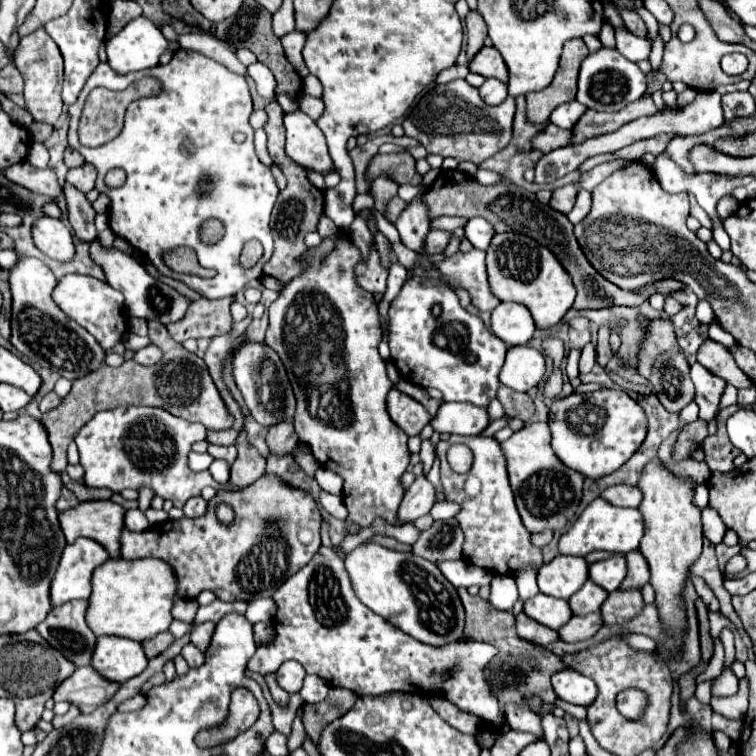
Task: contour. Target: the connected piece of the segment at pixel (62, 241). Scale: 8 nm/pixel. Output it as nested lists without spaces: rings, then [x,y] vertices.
[[[39,218],[33,226],[33,240],[43,254],[57,262],[69,262],[75,256],[73,232],[59,218]]]

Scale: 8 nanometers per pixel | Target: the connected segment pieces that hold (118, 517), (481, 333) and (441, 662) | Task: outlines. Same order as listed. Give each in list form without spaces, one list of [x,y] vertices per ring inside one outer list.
[[[111,500],[79,502],[75,508],[59,512],[59,524],[67,544],[79,536],[93,538],[109,550],[111,558],[119,556],[119,534],[123,530],[125,510]]]
[[[423,194],[409,202],[395,222],[395,228],[399,230],[403,246],[423,258],[419,258],[419,262],[409,270],[401,292],[389,308],[391,360],[399,368],[401,378],[423,388],[441,390],[445,402],[489,406],[497,396],[499,370],[503,368],[507,346],[491,330],[485,330],[479,316],[473,316],[459,306],[455,288],[447,286],[437,266],[427,260],[425,236],[431,228],[427,222],[427,208],[423,206]]]
[[[321,546],[319,552],[313,556],[313,560],[307,566],[303,566],[297,574],[293,574],[271,598],[277,604],[277,616],[275,616],[277,622],[273,620],[275,636],[271,642],[257,646],[257,652],[247,664],[247,670],[267,676],[271,672],[277,672],[277,668],[285,660],[297,660],[307,674],[315,674],[323,678],[325,682],[329,682],[329,686],[347,688],[357,696],[379,696],[397,690],[417,692],[417,694],[445,694],[461,710],[475,714],[483,722],[495,726],[501,734],[509,732],[503,710],[497,698],[493,696],[491,686],[487,684],[483,672],[498,653],[495,646],[485,642],[453,642],[451,646],[433,648],[433,646],[423,646],[423,642],[415,642],[399,628],[391,626],[389,622],[383,622],[383,618],[367,610],[367,606],[363,606],[363,602],[355,598],[345,564],[335,554],[333,548]]]

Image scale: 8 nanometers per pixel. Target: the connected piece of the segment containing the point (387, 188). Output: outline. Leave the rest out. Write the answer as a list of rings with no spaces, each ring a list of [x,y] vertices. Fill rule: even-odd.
[[[381,174],[375,178],[371,194],[375,196],[375,206],[379,212],[383,212],[383,206],[387,206],[387,198],[393,198],[397,194],[397,188],[399,186],[387,174]]]

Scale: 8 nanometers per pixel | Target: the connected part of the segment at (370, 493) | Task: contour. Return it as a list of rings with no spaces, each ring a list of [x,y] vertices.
[[[337,234],[325,238],[321,246],[311,248],[305,256],[305,268],[301,276],[293,278],[279,298],[269,306],[269,328],[265,334],[265,344],[273,348],[287,368],[295,398],[295,432],[301,442],[305,442],[321,466],[341,474],[345,478],[343,502],[349,510],[347,524],[355,522],[369,528],[377,518],[399,526],[397,506],[405,494],[401,476],[409,466],[407,434],[393,426],[387,410],[385,398],[391,390],[391,380],[385,372],[385,360],[377,352],[381,340],[381,324],[373,294],[357,286],[353,266],[359,262],[359,250],[351,246],[349,236]]]

